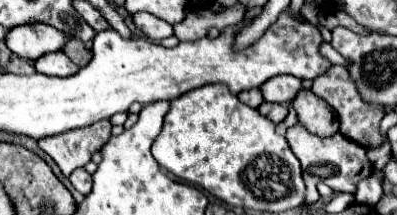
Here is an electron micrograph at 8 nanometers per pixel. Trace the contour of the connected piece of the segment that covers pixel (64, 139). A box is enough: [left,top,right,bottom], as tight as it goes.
[39,119,111,175]

